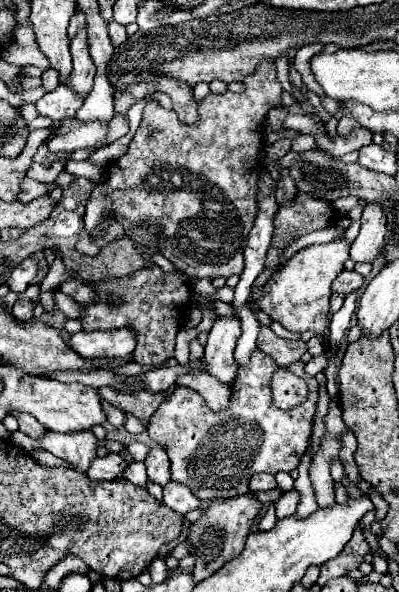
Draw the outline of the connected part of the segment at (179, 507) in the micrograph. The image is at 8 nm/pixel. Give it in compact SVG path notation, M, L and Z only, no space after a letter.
M169 480L167 486L163 486L163 504L175 510L177 514L185 514L193 508L199 508L197 496L183 484Z

